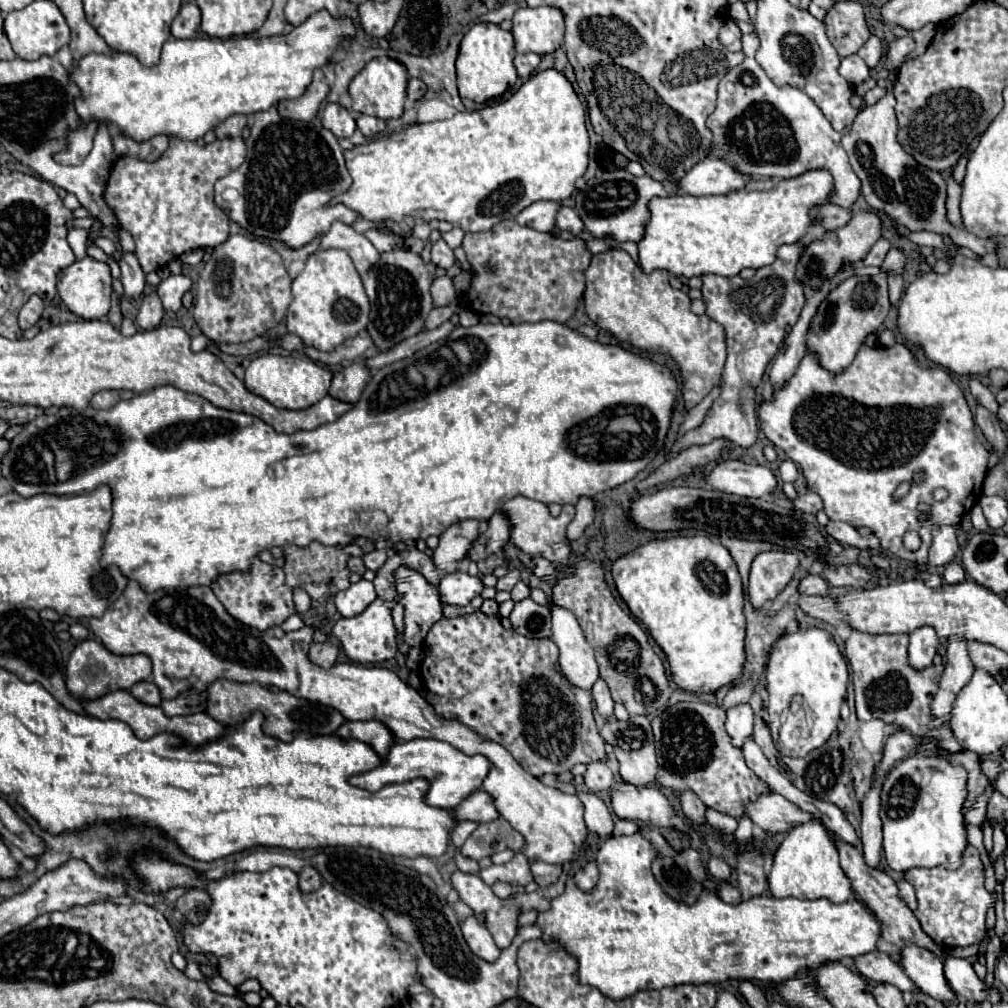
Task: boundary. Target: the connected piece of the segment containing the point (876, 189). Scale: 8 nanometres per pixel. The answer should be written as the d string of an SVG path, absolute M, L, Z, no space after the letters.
M899 37L889 43L887 55L885 55L885 69L891 73L887 81L891 85L885 89L885 97L881 97L875 105L863 107L851 127L851 131L843 137L843 149L849 155L849 165L855 171L855 175L861 179L861 193L865 201L879 213L885 213L889 217L895 217L901 225L905 225L911 231L933 231L941 235L949 235L955 245L969 247L977 255L993 253L995 241L993 239L981 239L973 233L967 233L965 229L955 229L947 217L945 217L945 179L941 173L921 167L909 153L901 149L897 143L897 119L895 119L895 97L893 97L893 85L895 85L895 73L897 67L905 61L905 57L915 49L915 43L911 37Z

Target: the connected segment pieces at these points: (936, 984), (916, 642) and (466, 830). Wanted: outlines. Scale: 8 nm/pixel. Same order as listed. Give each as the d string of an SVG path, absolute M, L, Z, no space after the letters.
M907 945L901 951L901 965L907 977L917 983L917 987L929 997L941 1001L943 1005L959 1005L961 999L949 989L943 975L943 961L931 951L917 945Z
M931 627L915 629L909 635L909 653L907 653L909 667L917 671L927 669L933 657L937 655L937 647L939 647L939 639Z
M463 821L459 827L455 827L455 831L453 831L453 835L451 835L453 845L461 847L461 845L465 843L465 839L467 839L475 829L477 829L477 823L473 823L473 821Z

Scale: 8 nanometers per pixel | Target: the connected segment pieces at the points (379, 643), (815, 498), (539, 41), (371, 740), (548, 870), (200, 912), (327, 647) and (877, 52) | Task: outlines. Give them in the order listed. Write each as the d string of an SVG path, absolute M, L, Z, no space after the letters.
M379 597L357 617L339 619L333 625L333 635L341 641L341 649L345 651L345 655L357 663L379 663L385 659L393 659L397 653L397 629L389 607Z
M807 491L807 493L799 495L799 497L793 501L793 505L795 505L797 509L801 509L801 511L805 511L805 513L813 513L813 515L815 515L819 509L823 509L821 497L819 497L817 493L813 493L813 491Z
M521 7L513 15L513 37L515 37L515 49L517 53L537 53L545 55L555 51L557 47L563 45L563 31L565 31L565 19L561 9L557 7Z
M345 721L335 731L335 735L343 739L357 739L369 743L381 757L385 757L385 753L389 753L391 745L395 743L393 733L381 721Z
M531 861L531 873L533 873L535 881L539 883L539 887L547 887L557 881L557 877L561 875L561 867L541 863L541 861Z
M191 889L187 893L183 893L179 899L177 899L177 911L183 915L185 921L191 921L191 923L201 923L203 915L205 915L205 909L209 907L211 899L205 891L199 891L199 889Z
M313 643L309 649L309 659L323 669L333 667L337 657L339 657L339 647L331 643Z
M871 35L869 41L865 41L865 45L857 51L857 55L869 65L869 67L875 67L883 55L883 45L881 45L881 39L877 35Z

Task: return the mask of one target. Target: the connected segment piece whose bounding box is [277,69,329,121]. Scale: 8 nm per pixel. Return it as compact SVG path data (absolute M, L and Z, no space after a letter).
M317 69L313 73L313 81L305 89L305 93L297 99L281 101L277 105L277 113L281 113L281 117L293 119L293 121L311 121L317 115L319 105L327 97L327 93L329 93L329 85L325 83L325 75L321 69Z

